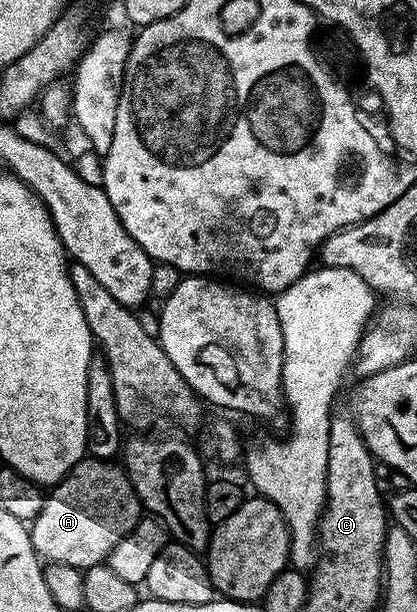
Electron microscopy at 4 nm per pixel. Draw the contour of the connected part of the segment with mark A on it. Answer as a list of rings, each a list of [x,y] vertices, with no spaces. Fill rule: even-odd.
[[[84,458],[58,484],[49,489],[43,499],[40,514],[29,525],[30,541],[43,561],[51,564],[63,564],[79,570],[85,570],[97,564],[107,563],[120,538],[124,538],[138,525],[144,509],[138,503],[138,496],[130,479],[126,476],[125,467],[109,460]]]

